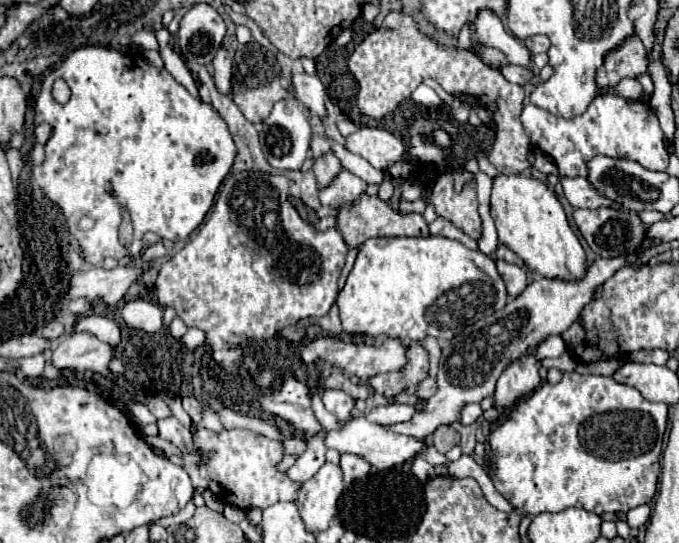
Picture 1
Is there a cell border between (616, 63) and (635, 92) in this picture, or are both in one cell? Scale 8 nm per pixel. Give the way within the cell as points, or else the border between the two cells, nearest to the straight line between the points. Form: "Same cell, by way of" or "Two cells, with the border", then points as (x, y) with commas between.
Two cells, with the border (608, 88), (610, 86), (617, 85), (617, 83), (620, 83), (623, 79), (626, 78), (633, 78), (635, 81), (637, 81)

